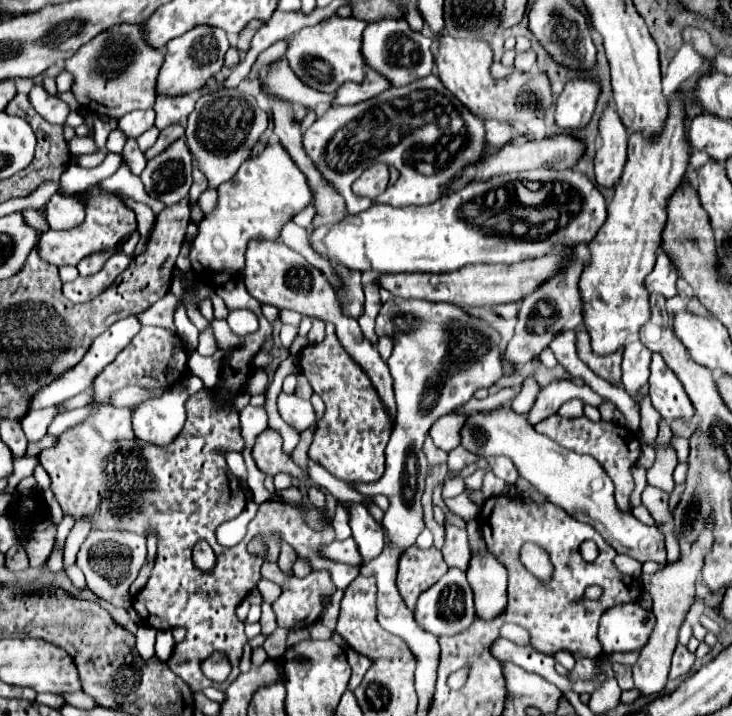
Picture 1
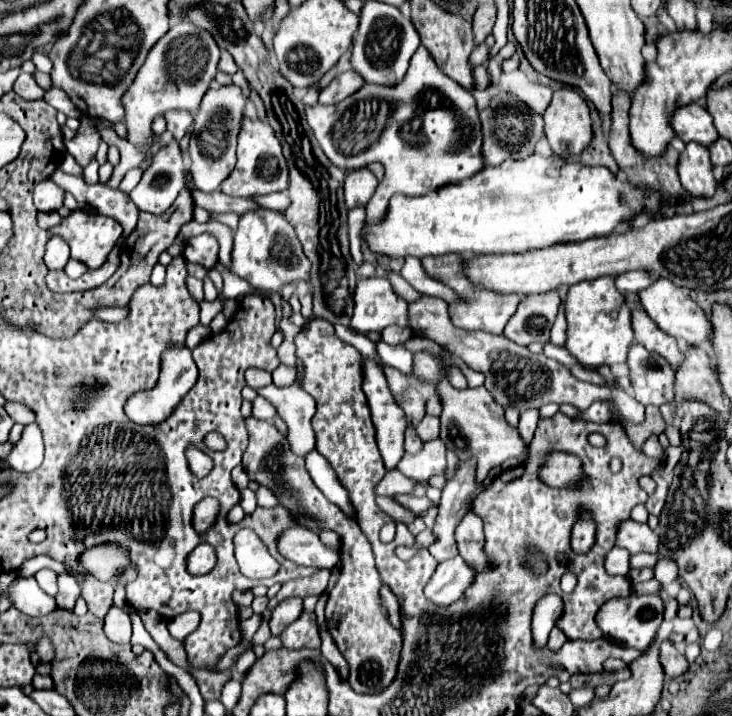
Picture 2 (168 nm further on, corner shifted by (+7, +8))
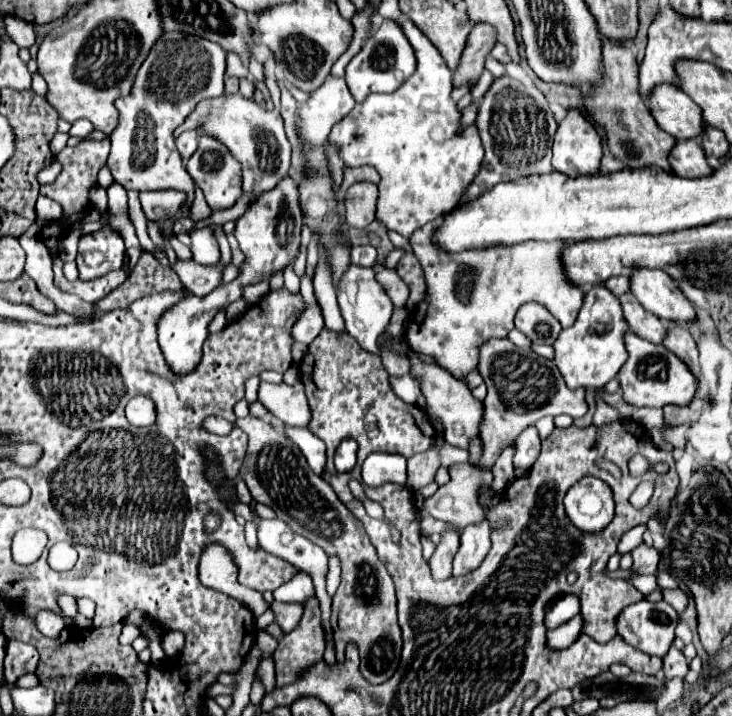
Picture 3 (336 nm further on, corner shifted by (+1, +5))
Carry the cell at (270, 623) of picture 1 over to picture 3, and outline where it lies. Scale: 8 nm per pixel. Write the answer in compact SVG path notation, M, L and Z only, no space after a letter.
M258 631L258 633L256 633L256 645L258 645L264 653L274 653L274 649L278 647L278 641L276 641L270 633Z

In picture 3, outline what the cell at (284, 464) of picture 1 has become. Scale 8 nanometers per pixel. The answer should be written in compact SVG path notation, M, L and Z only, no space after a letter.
M254 415L236 419L236 425L248 435L246 463L240 469L240 477L246 481L254 501L272 507L278 519L286 521L290 529L304 535L324 551L332 551L342 563L342 583L332 597L332 631L336 643L336 659L344 659L348 643L356 643L360 649L360 673L368 683L380 685L388 681L398 663L402 651L402 637L396 617L394 583L376 555L362 523L340 503L332 487L312 473L302 451L268 421Z

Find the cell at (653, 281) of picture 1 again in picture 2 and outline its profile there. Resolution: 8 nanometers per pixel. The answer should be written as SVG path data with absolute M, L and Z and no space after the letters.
M628 272L616 278L616 288L622 294L628 292L638 292L638 288L646 288L646 284L650 284L650 280L654 280L648 272Z

